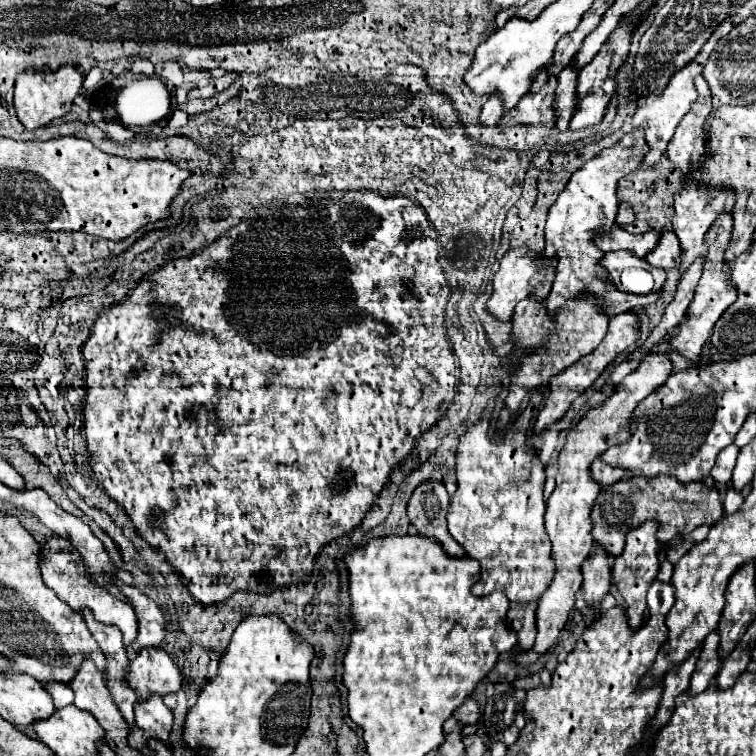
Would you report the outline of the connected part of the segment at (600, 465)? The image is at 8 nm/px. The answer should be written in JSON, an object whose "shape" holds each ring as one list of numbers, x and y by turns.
{"shape":[[601,458,593,462,591,474,593,474,593,478,595,478,601,486,609,486,609,484,613,484,613,480,617,480,617,478,623,480,623,478,633,476,633,474,631,474,629,470,625,470,625,468,615,468,615,466,607,464,607,462,601,462]]}

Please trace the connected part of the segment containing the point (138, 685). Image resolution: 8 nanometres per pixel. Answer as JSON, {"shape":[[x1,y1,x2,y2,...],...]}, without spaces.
{"shape":[[141,650,131,660,127,682,131,682,139,700,147,700,153,694,177,692,183,684,183,674,165,650]]}

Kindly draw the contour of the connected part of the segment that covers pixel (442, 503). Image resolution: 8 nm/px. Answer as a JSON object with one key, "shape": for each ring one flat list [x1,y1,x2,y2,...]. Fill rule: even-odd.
{"shape":[[425,480,419,484,409,500,407,514,411,524,417,528,417,534,437,538,449,556,465,556,465,550,451,538,447,530,447,506,449,494,439,480]]}

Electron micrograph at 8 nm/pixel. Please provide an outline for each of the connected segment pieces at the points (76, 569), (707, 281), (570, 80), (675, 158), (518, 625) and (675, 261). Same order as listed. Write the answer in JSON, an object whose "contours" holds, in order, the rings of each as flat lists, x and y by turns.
{"contours":[[[49,538,47,544,43,544,43,554,47,554,47,566,43,566,43,580,47,582,47,586,51,590,55,590,55,594,63,602,67,602,71,606,71,610,81,614,87,608,93,612,97,622,117,626,123,632,125,650,129,650,129,646,133,644,133,640,137,636,137,616,135,616,133,608,127,602,121,602,115,596,111,596,107,588,103,588,103,586,95,584,91,578,87,578,87,570,85,570,85,562,83,562,81,554,67,540]],[[723,212,719,214,719,218,713,222,711,230,707,232,707,244,709,244,709,252,707,252,707,260,705,260,705,270,703,276,697,284,695,290,695,300,689,306,687,312,687,320,679,326,679,334,671,340,671,350,679,350,679,354,683,354,689,360,697,360,699,352,705,344,705,340,709,338,715,322,721,318,721,314,737,300,737,290,729,280,729,274,723,272,725,266,725,250,729,246,731,240,731,228,733,228,733,216,731,212]],[[573,62,559,74,559,86,555,94,557,102,557,126,561,130,569,128,569,122,577,110,577,82,579,82,579,70,573,66]],[[699,74,695,78,695,86,699,92,699,100,693,104,693,110,679,122,669,146,667,154,669,160,685,174,689,172,691,160,701,160,707,152,707,136,705,136,705,122,711,114,711,90,707,80]],[[531,600,531,602,525,602,525,604,511,604,511,608,509,608,507,622,517,632,517,638,519,638,517,650,529,650,535,644,537,602,539,600]],[[665,230,661,240,659,240,659,246,657,250,653,250,647,258,649,264,653,266,659,266,659,268,665,268,665,270,671,270,671,268,679,268,679,262,681,262,681,256,683,256,683,248,679,244,679,238,675,232,671,230]]]}

